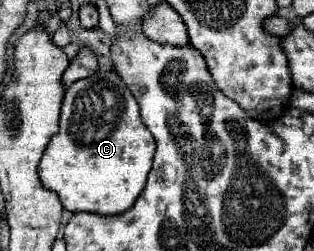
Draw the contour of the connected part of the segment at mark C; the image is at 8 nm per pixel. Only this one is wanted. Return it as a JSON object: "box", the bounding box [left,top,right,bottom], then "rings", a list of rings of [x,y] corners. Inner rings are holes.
{"box":[39,72,155,216],"rings":[[[99,72],[89,78],[77,80],[67,88],[65,100],[61,106],[59,132],[49,142],[41,162],[39,162],[39,180],[47,190],[59,194],[59,200],[69,212],[93,212],[103,216],[115,216],[127,212],[141,190],[145,188],[147,174],[151,170],[155,154],[155,140],[139,116],[139,104],[129,92],[129,88],[117,78],[115,72]]]}

